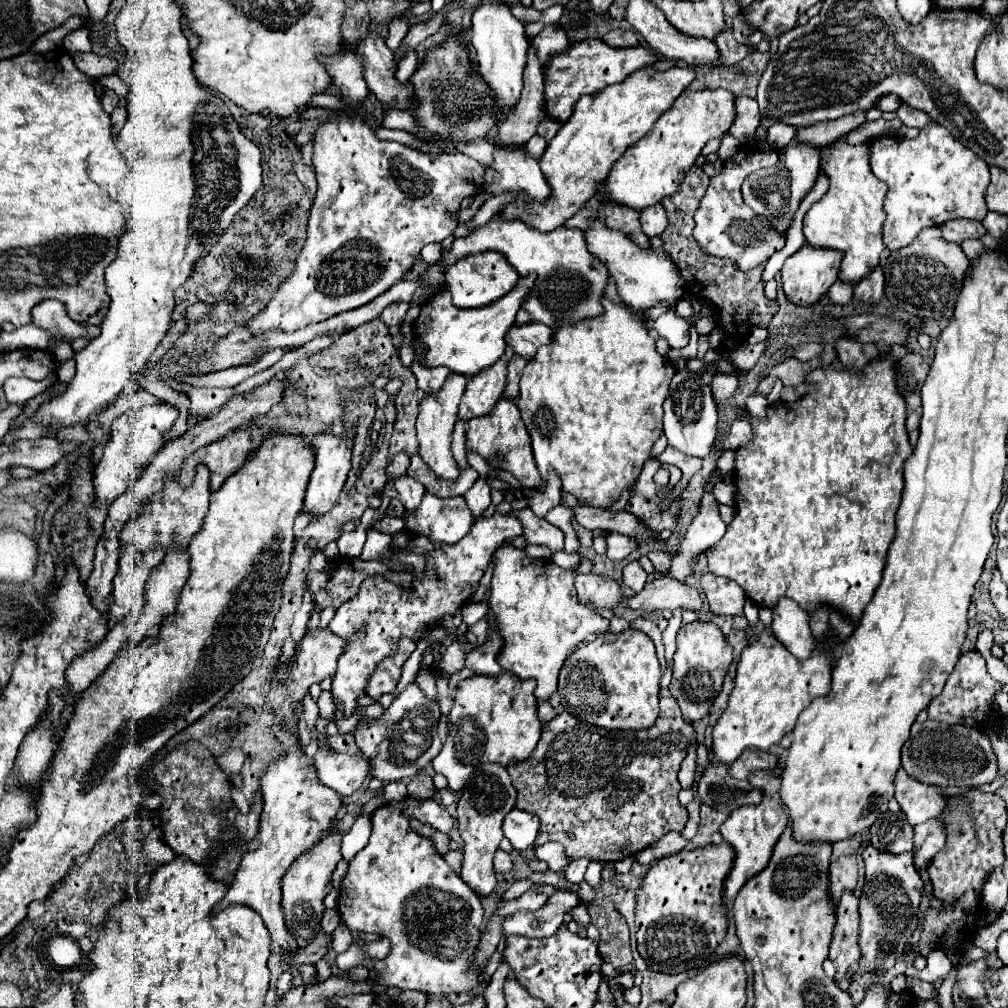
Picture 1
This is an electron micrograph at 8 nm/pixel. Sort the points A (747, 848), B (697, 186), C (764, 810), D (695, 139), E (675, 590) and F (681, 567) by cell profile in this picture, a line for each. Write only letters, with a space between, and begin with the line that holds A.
A C
B
D
E
F

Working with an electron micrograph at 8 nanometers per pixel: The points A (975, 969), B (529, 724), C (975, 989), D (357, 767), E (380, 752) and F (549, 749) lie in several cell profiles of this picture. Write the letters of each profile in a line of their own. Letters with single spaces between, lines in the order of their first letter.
A C
B
D
E
F

